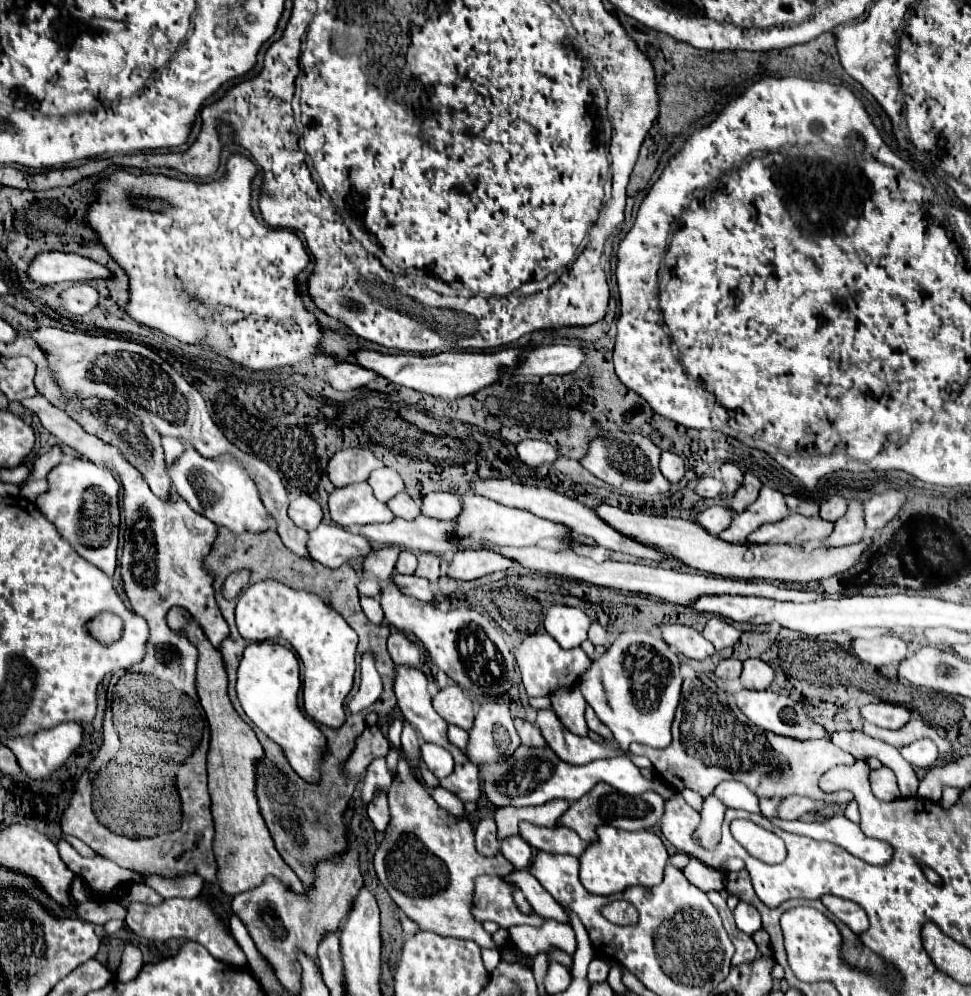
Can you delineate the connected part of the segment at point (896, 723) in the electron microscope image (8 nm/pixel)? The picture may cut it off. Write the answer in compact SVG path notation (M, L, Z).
M877 703L877 705L865 705L861 709L862 717L885 729L901 729L909 723L909 711L905 707L899 707L894 703Z

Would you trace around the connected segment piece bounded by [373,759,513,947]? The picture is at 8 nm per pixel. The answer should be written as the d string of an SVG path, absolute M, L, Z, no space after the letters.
M399 759L397 775L389 787L391 821L375 853L375 871L399 909L413 919L419 929L443 937L471 939L479 947L497 947L491 935L471 915L473 879L477 875L507 875L511 863L503 857L483 857L475 851L473 827L467 819L455 819L443 811L425 787L411 775L405 759Z

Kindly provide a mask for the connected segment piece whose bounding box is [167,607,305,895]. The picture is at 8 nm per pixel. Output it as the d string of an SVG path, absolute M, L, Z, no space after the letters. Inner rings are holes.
M171 607L167 611L167 623L169 627L177 633L183 633L199 651L199 659L197 659L197 691L199 691L199 699L201 699L201 707L207 715L207 721L211 725L211 753L207 757L207 769L209 769L209 793L211 793L211 811L213 811L213 821L215 821L215 843L213 843L213 851L217 857L217 865L219 865L219 885L227 895L237 895L241 891L247 891L251 887L257 887L267 875L275 875L277 879L281 879L283 883L287 883L293 891L303 893L305 887L299 881L299 877L291 871L291 867L281 859L281 855L277 853L273 839L263 823L263 817L259 815L259 805L255 803L255 759L259 759L259 755L263 755L263 747L259 743L259 739L255 737L253 729L239 717L239 713L233 709L229 695L227 695L227 673L221 661L221 653L219 649L215 649L209 639L203 635L201 627L195 623L195 619L191 619L191 615L187 615L185 609L181 607Z

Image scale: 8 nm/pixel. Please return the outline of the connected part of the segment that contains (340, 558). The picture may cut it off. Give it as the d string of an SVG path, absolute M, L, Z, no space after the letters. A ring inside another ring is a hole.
M321 523L315 531L309 533L307 545L311 559L331 569L341 567L349 559L367 557L373 551L371 543L361 535L353 535L343 527L325 525L325 523Z

